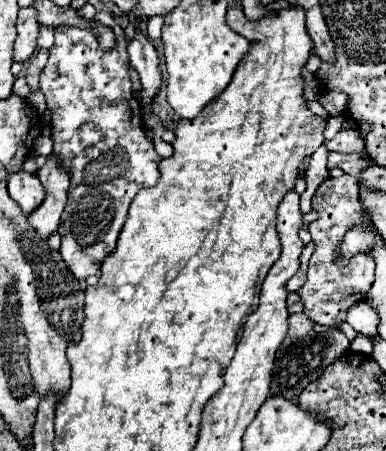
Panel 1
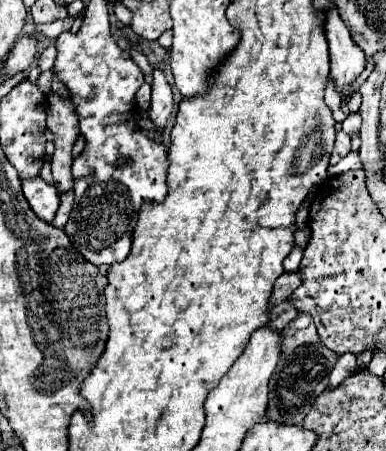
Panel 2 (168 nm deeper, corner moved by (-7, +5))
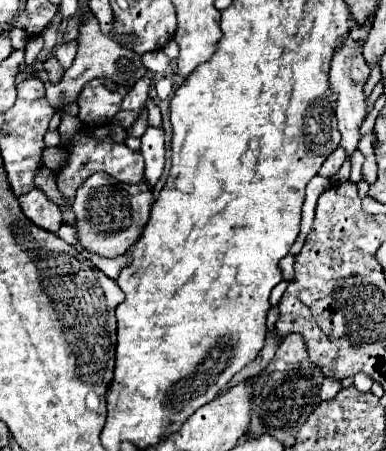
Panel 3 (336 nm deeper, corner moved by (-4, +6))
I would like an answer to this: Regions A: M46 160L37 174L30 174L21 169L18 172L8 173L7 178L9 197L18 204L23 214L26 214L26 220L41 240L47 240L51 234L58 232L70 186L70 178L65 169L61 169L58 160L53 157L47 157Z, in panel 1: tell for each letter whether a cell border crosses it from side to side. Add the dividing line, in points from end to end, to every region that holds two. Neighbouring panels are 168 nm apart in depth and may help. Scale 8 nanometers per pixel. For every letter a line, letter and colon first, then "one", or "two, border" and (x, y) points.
A: two, border (37, 174), (36, 177), (43, 188), (44, 198), (39, 205), (26, 215)

